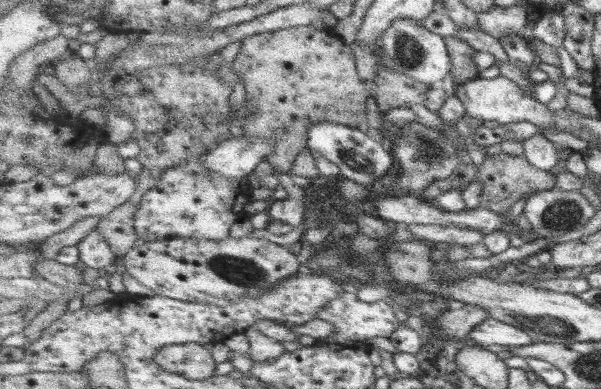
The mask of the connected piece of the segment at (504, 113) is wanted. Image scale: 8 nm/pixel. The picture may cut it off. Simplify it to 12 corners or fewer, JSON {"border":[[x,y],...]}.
{"border":[[504,76],[456,88],[467,114],[499,124],[529,121],[580,133],[570,109],[555,112]]}

